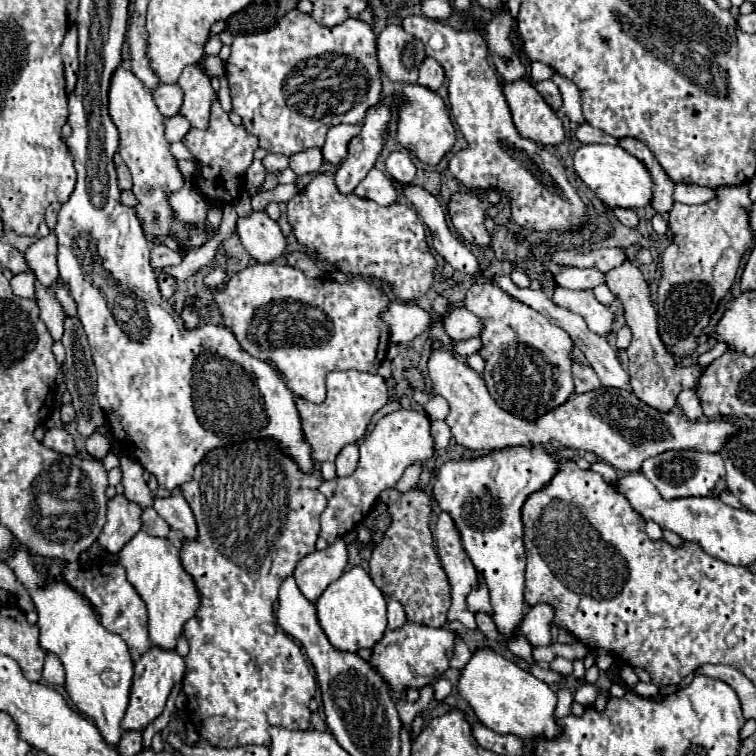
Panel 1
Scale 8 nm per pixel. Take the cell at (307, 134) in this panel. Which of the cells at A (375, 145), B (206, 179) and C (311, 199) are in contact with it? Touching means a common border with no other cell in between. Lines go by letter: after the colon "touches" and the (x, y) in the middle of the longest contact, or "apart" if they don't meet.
A: touches (370, 110)
B: touches (251, 134)
C: apart

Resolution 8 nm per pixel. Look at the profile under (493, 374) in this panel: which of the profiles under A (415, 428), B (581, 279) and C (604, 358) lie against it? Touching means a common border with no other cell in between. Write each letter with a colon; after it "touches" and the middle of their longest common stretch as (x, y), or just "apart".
A: apart
B: apart
C: touches (533, 309)

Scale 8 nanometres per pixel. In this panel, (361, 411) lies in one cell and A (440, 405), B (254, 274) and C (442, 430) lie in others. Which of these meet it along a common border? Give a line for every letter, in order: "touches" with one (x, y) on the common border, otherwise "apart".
A: apart
B: touches (324, 383)
C: apart

